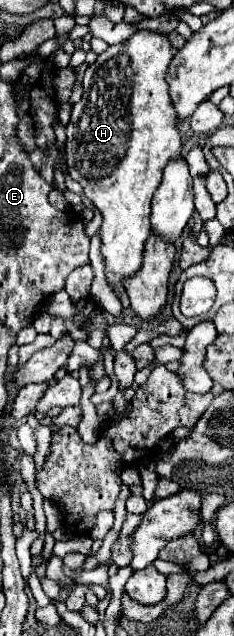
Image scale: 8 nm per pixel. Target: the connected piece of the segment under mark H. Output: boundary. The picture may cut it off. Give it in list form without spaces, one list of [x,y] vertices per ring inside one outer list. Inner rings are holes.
[[[137,31],[135,35],[129,37],[127,43],[119,43],[119,45],[107,47],[107,51],[101,53],[97,57],[97,61],[87,67],[85,77],[83,77],[83,97],[73,105],[71,121],[67,125],[67,143],[65,143],[67,171],[83,187],[83,193],[93,201],[93,205],[103,215],[103,225],[101,225],[101,241],[103,241],[103,247],[101,247],[101,251],[103,251],[103,257],[105,257],[105,263],[107,263],[107,269],[105,269],[107,271],[107,283],[111,287],[117,285],[117,283],[123,283],[123,279],[127,275],[133,275],[141,267],[143,247],[145,247],[147,237],[151,235],[149,215],[151,215],[151,199],[153,199],[153,193],[155,193],[155,189],[161,183],[161,175],[163,175],[163,169],[165,169],[167,161],[181,157],[181,137],[179,137],[179,131],[177,131],[177,117],[175,117],[173,103],[169,99],[169,85],[165,81],[165,73],[167,73],[167,67],[171,63],[171,57],[173,57],[173,49],[171,49],[171,43],[167,41],[167,37],[161,35],[161,33],[153,33],[153,31]]]

